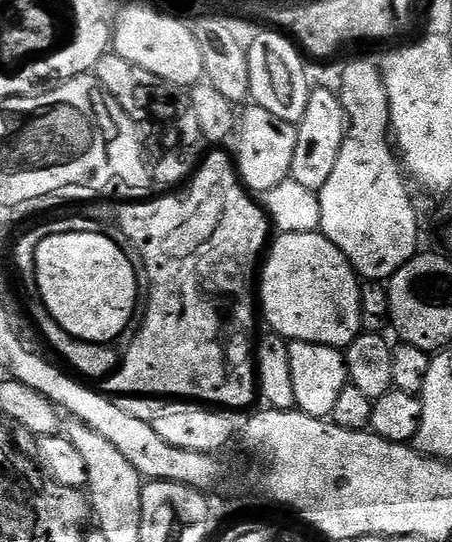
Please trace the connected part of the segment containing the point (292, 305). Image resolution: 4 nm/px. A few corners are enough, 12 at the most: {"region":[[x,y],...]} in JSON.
{"region":[[318,231],[275,236],[260,309],[287,342],[363,332],[360,278]]}

